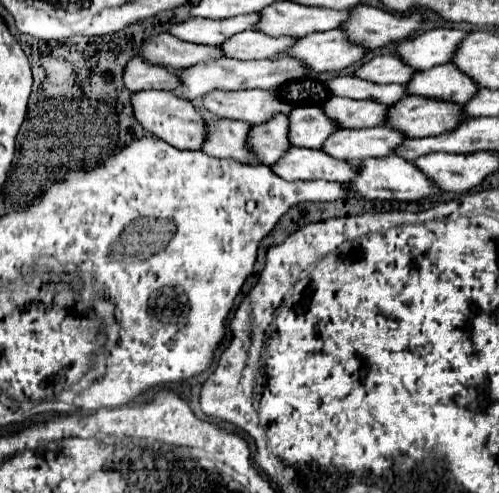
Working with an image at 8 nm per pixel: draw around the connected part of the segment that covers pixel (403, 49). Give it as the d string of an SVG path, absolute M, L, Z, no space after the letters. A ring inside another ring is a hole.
M435 28L399 42L393 52L415 70L429 70L431 66L451 62L463 36L465 32L461 30Z

